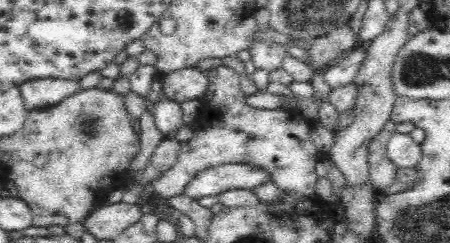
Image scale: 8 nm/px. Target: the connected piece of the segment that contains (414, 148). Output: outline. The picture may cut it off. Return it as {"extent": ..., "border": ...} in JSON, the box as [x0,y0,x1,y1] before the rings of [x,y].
{"extent":[386,132,421,169],"border":[[[392,132],[387,141],[386,155],[396,169],[415,168],[421,160],[421,149],[410,134]]]}

